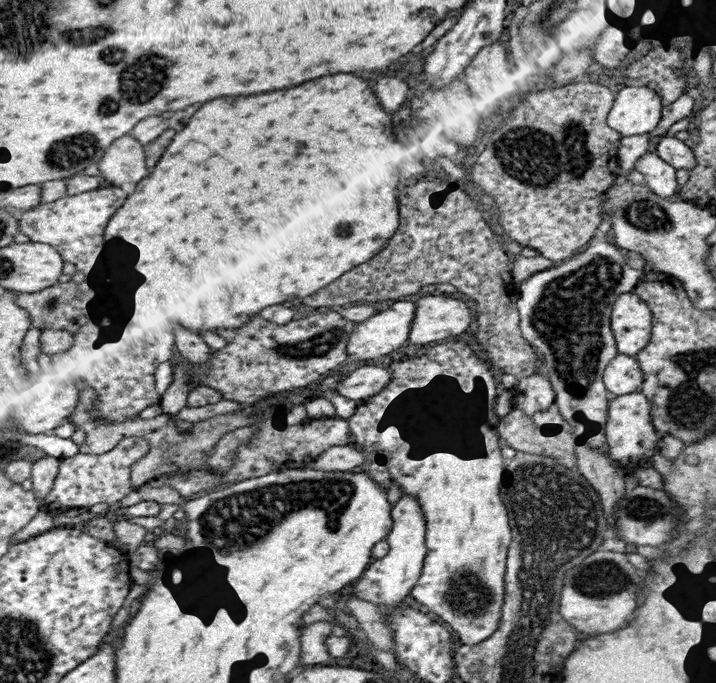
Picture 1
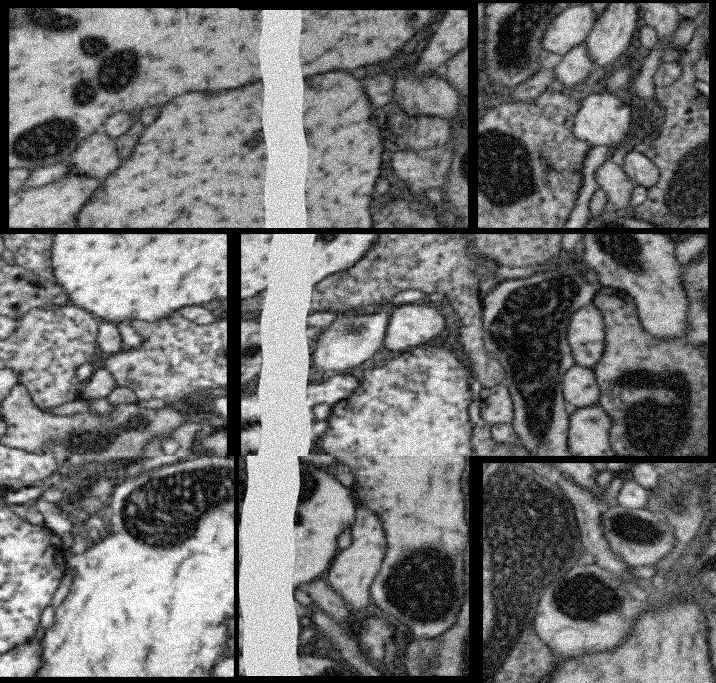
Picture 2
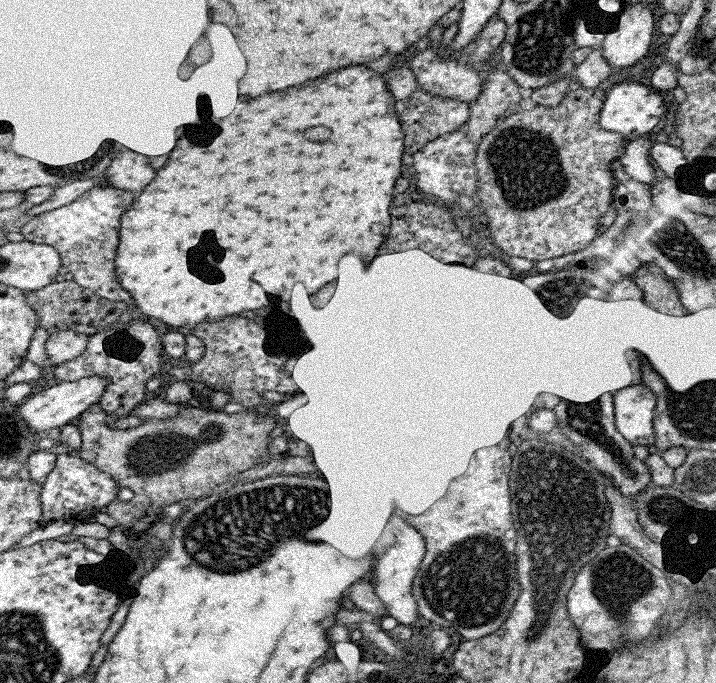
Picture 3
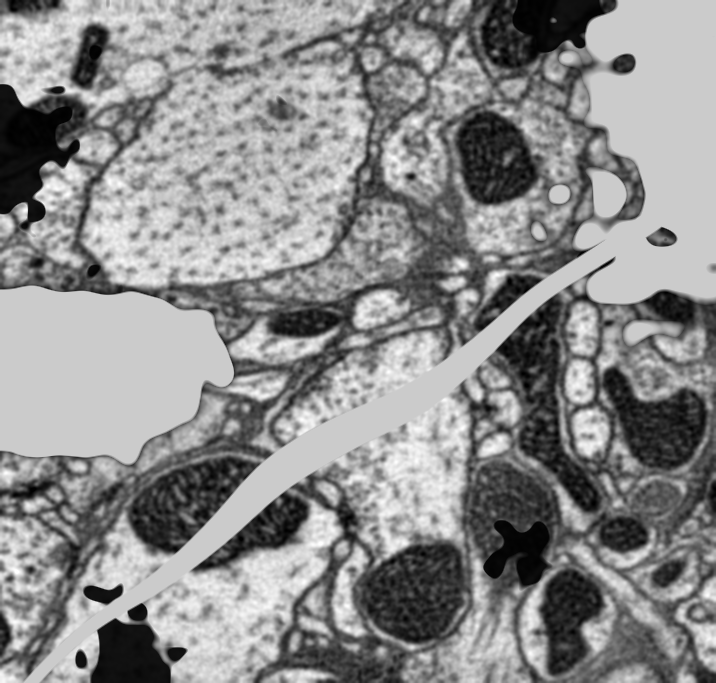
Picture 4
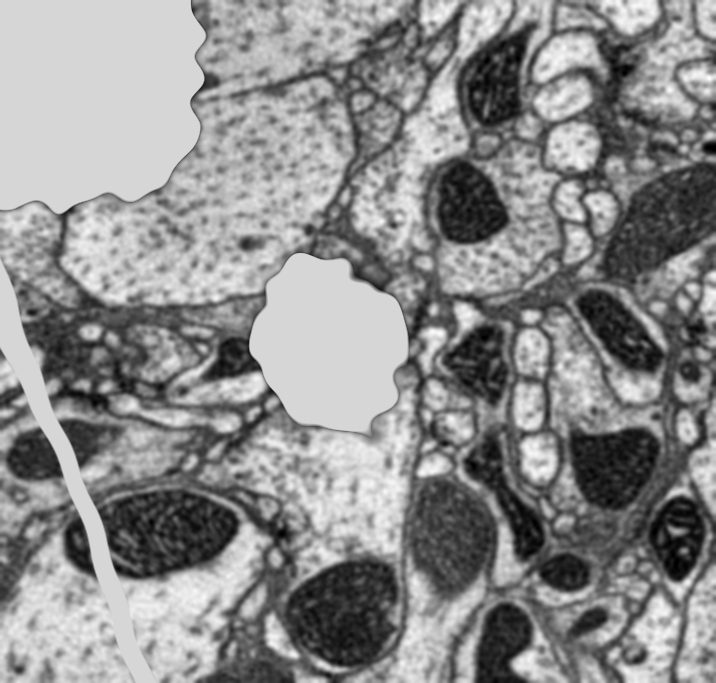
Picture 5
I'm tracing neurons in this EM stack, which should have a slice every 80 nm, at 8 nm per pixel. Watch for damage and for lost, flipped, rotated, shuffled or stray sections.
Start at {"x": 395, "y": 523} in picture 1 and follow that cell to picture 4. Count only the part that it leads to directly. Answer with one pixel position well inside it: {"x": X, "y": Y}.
{"x": 344, "y": 618}

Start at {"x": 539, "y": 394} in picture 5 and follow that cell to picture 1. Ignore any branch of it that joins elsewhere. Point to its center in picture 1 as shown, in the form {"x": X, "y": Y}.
{"x": 622, "y": 376}

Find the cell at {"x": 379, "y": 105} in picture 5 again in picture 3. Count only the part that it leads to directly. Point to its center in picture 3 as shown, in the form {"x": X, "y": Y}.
{"x": 424, "y": 117}

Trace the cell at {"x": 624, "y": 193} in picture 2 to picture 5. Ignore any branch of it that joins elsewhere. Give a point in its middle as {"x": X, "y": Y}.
{"x": 566, "y": 199}

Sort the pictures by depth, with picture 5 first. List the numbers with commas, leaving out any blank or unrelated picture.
5, 4, 3, 2, 1

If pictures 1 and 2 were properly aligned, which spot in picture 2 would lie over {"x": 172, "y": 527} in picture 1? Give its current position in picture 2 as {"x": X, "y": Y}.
{"x": 101, "y": 511}

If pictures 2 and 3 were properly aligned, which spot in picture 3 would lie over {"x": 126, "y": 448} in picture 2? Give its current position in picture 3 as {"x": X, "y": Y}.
{"x": 200, "y": 458}

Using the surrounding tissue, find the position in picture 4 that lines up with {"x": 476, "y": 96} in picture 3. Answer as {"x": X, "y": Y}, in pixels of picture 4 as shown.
{"x": 441, "y": 78}

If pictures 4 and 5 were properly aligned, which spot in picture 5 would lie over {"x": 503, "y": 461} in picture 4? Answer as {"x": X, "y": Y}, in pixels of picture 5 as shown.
{"x": 446, "y": 482}

